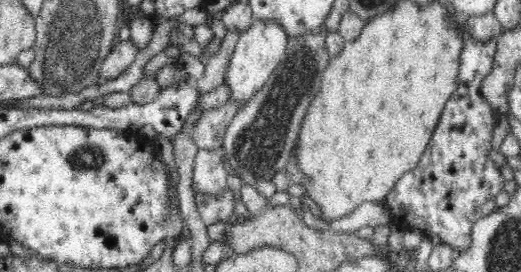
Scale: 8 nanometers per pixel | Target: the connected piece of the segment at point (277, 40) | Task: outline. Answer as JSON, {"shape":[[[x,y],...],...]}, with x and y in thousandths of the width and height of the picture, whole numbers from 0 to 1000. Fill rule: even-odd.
{"shape":[[[486,66],[482,96],[459,129],[443,221],[436,239],[430,294],[441,331],[438,375],[461,375],[474,382],[491,338],[497,338],[516,279],[543,210],[553,173],[553,132],[545,103],[530,85],[530,74],[497,74]]]}

